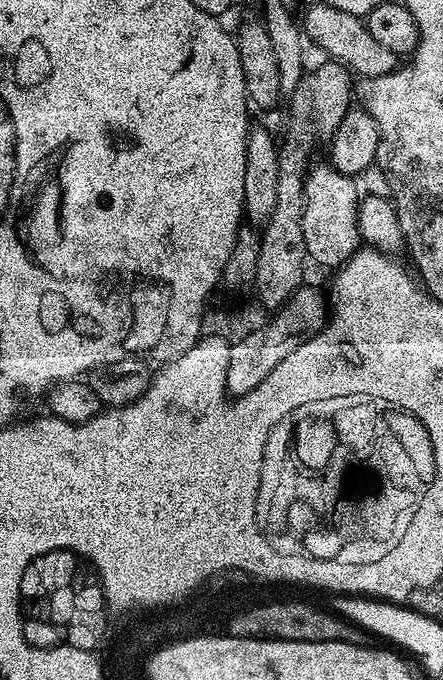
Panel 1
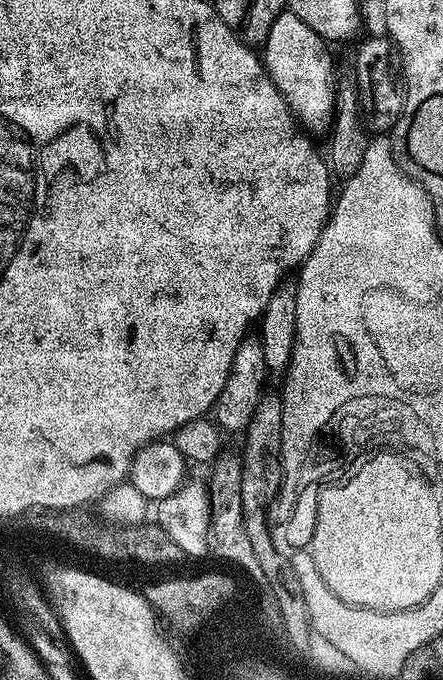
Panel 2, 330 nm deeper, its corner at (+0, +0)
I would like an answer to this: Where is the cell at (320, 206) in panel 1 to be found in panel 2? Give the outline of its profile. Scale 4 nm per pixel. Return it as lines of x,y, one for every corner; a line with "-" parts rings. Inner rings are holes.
287,10
274,18
270,34
262,45
264,71
274,86
278,86
282,98
286,98
293,116
312,134
327,133
334,115
337,89
332,88
332,56
328,48
326,41
314,34
314,30
310,30
302,18

